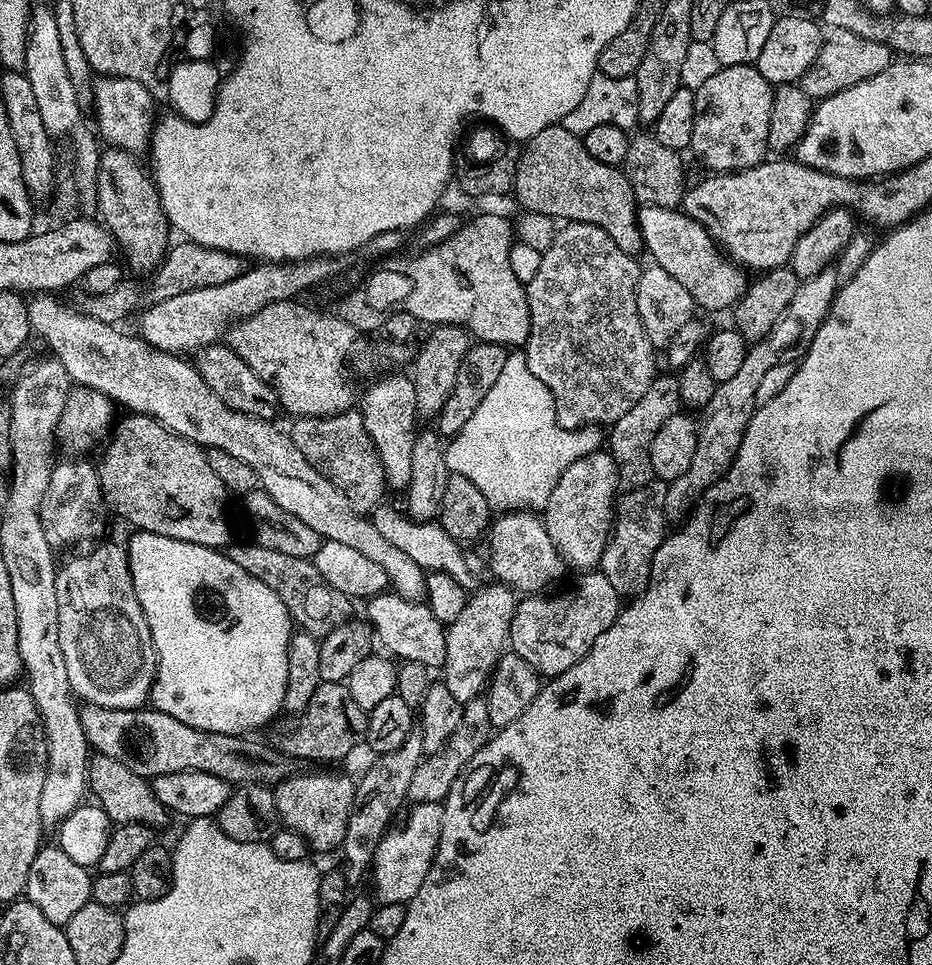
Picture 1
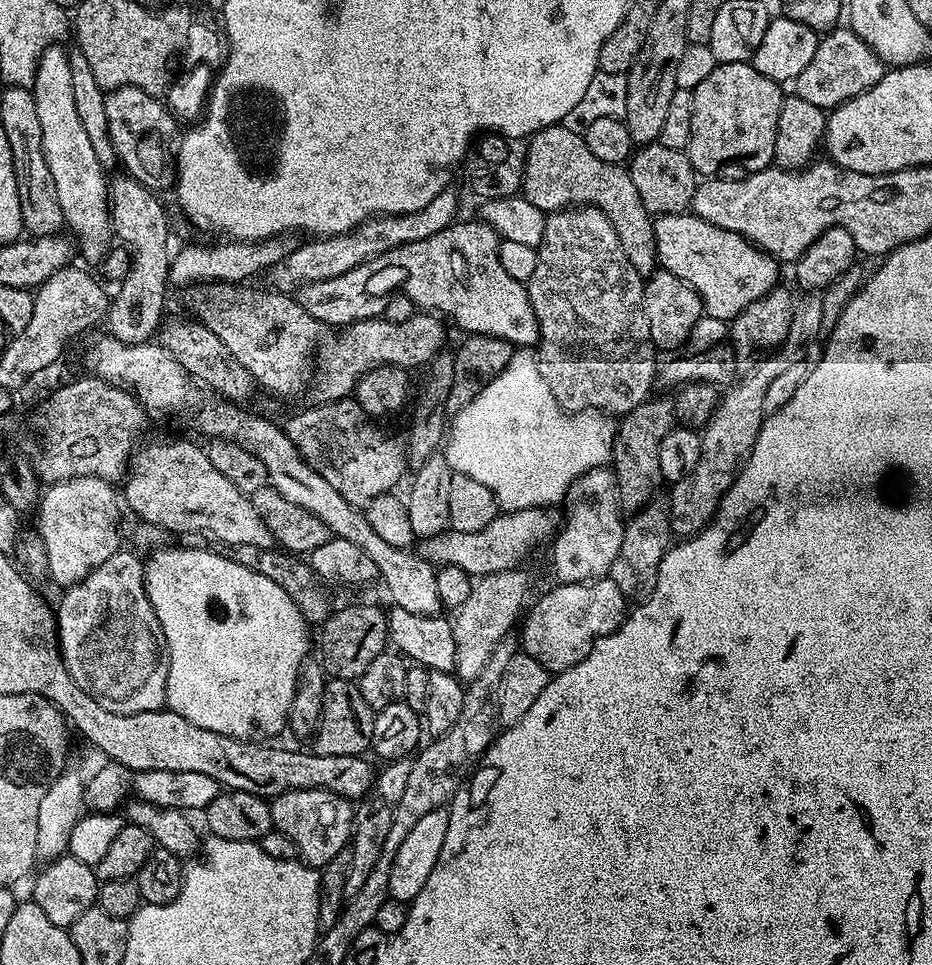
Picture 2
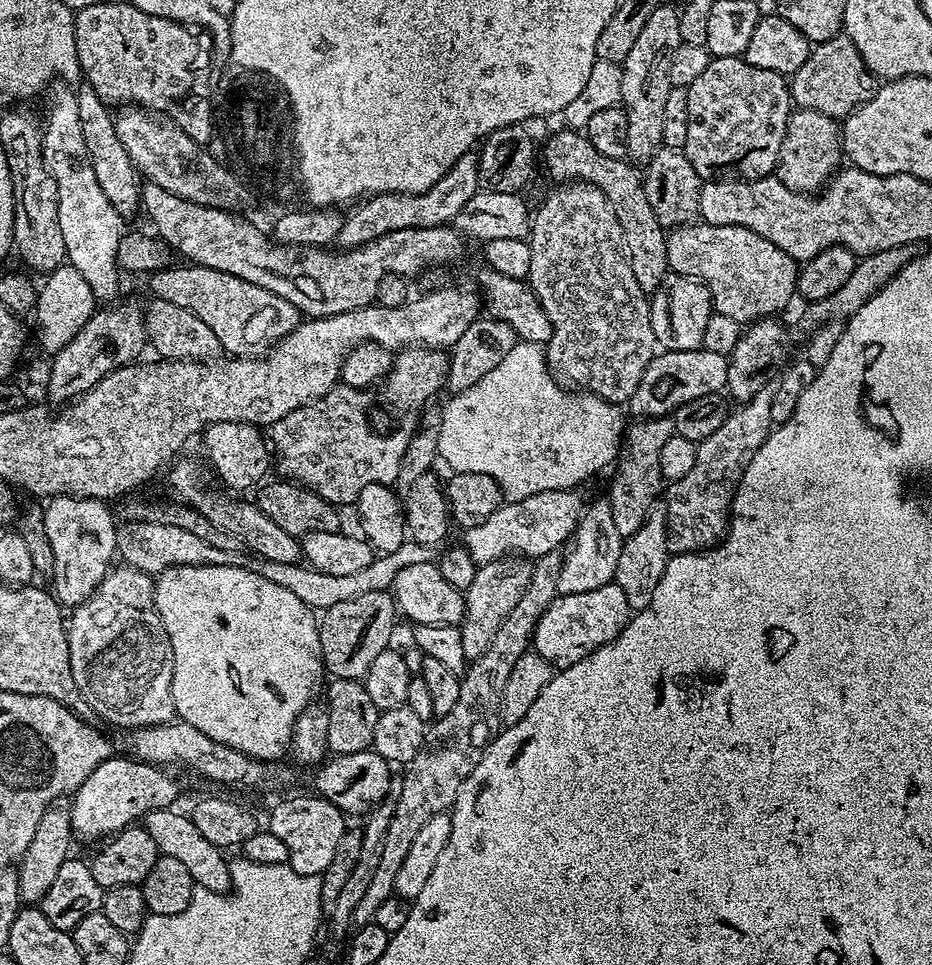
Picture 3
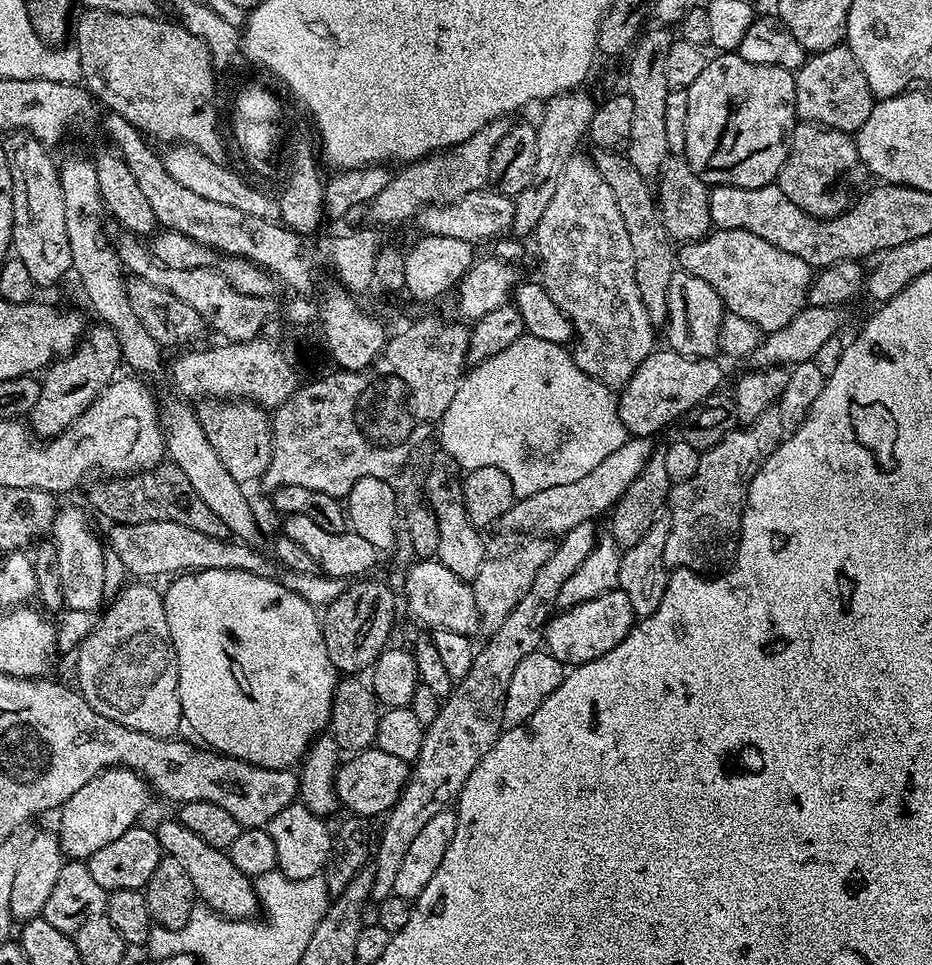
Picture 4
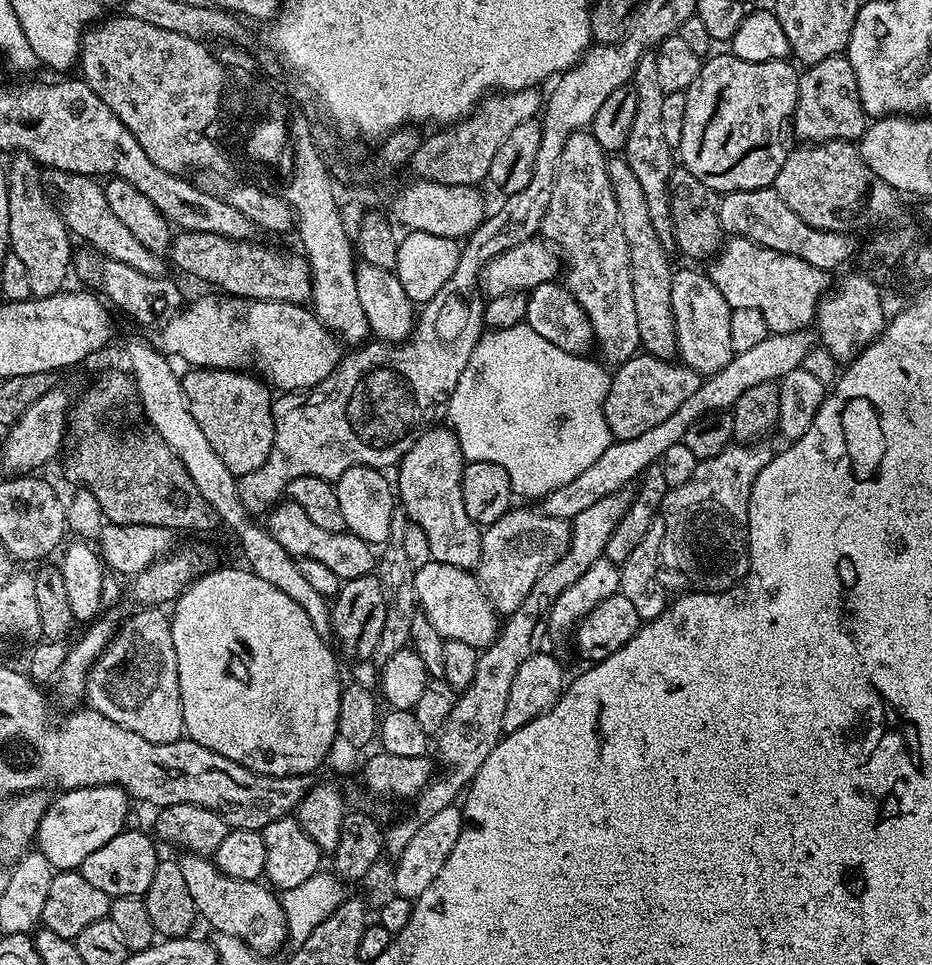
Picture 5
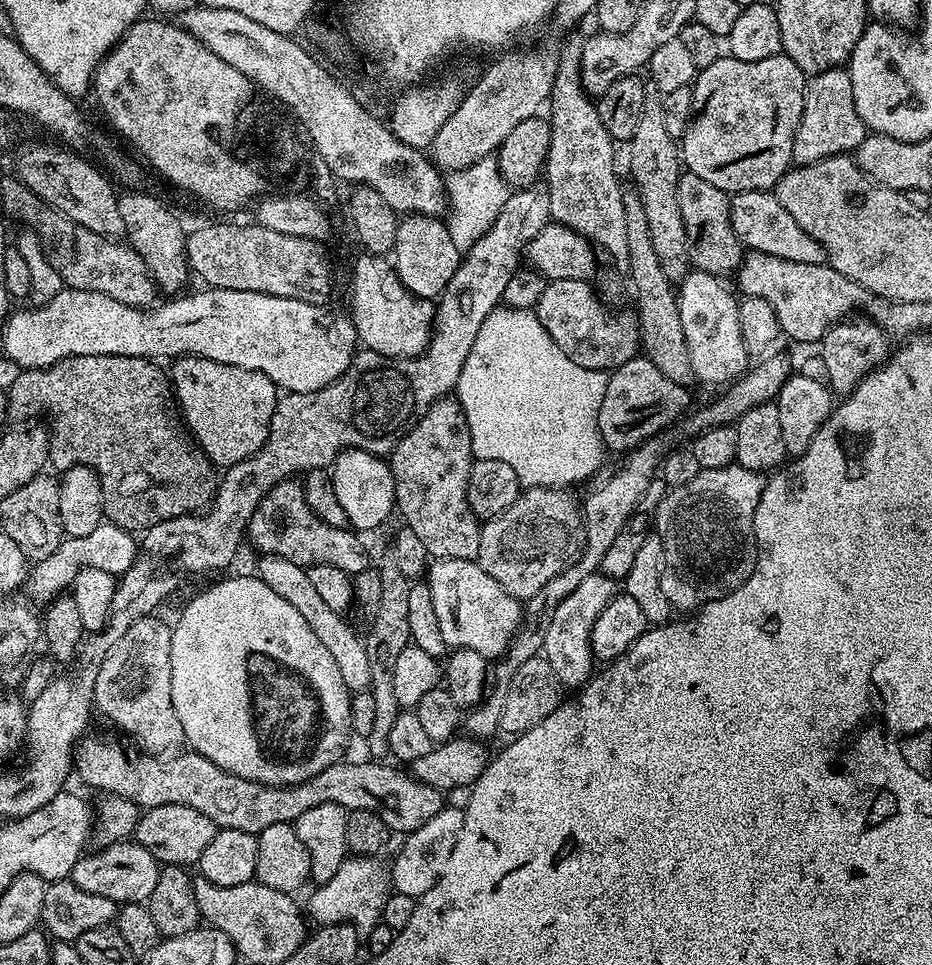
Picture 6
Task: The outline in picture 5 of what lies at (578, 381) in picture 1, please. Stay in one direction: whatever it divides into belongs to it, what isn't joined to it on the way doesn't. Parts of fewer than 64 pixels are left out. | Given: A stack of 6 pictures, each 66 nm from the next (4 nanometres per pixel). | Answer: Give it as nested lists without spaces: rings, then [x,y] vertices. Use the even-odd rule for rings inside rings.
[[[581,130],[568,139],[558,162],[554,194],[550,194],[550,206],[546,206],[546,218],[540,232],[543,239],[558,249],[566,265],[563,283],[590,318],[598,352],[600,348],[609,365],[619,366],[637,355],[641,347],[638,317],[634,310],[630,250],[620,225],[608,161],[609,157],[602,146],[598,146],[591,131]]]

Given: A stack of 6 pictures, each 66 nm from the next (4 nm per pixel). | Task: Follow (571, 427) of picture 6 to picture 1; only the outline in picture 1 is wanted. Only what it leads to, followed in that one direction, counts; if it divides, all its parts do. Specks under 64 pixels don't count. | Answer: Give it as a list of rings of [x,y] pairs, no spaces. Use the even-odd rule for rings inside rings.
[[[509,351],[506,366],[502,366],[502,374],[490,386],[486,398],[482,398],[478,410],[470,417],[470,422],[447,441],[444,449],[446,466],[449,473],[462,478],[470,478],[478,490],[482,490],[486,502],[497,513],[514,512],[517,509],[540,510],[547,504],[552,491],[558,486],[558,480],[571,464],[578,462],[591,452],[601,451],[602,432],[596,426],[586,428],[563,428],[556,420],[556,401],[552,399],[550,390],[530,374],[530,366],[526,366],[523,351]]]

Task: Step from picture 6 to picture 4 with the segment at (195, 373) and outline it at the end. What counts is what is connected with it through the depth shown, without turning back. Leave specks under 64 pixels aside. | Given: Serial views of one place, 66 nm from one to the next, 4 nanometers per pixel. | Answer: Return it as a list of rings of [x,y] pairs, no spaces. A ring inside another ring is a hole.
[[[208,398],[199,405],[198,415],[202,430],[206,430],[206,438],[210,438],[210,446],[218,458],[222,458],[222,466],[242,486],[247,480],[259,481],[264,475],[266,466],[270,466],[272,457],[272,421],[269,413],[259,404],[251,400],[218,400]]]

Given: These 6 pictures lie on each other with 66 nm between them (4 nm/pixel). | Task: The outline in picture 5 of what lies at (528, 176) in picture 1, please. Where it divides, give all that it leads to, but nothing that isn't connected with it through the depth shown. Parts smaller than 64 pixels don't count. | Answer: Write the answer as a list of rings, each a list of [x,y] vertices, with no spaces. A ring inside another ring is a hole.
[[[622,156],[611,157],[608,161],[608,173],[614,190],[614,198],[618,202],[620,225],[626,234],[626,246],[630,250],[632,281],[634,282],[634,310],[638,317],[640,347],[649,356],[669,362],[675,361],[678,356],[676,351],[678,334],[676,333],[674,306],[672,305],[672,273],[674,265],[668,261],[669,249],[661,242],[658,230],[654,230],[654,222],[650,222],[650,209],[646,206],[646,194],[642,194],[642,185],[638,183],[638,177],[634,175],[634,170],[630,170],[627,160]]]

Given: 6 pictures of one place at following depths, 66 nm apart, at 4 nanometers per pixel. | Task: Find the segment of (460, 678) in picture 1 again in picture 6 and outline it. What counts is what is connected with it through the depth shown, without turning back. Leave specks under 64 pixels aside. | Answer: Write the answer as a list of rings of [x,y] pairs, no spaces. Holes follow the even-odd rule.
[[[530,488],[521,491],[520,497],[493,520],[483,521],[480,530],[480,554],[478,563],[490,578],[497,580],[516,600],[527,602],[550,578],[558,578],[582,554],[584,526],[582,504],[571,496],[568,488]]]

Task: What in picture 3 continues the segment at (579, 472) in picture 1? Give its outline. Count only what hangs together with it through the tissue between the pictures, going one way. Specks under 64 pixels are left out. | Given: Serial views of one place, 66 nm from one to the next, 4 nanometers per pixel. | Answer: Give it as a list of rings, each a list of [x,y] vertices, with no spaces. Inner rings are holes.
[[[600,498],[593,504],[591,501],[580,515],[570,547],[563,553],[560,561],[559,595],[578,594],[582,590],[598,590],[598,586],[613,583],[618,570],[618,554],[622,554],[624,542],[625,537],[620,536],[614,526],[614,514],[608,499]]]

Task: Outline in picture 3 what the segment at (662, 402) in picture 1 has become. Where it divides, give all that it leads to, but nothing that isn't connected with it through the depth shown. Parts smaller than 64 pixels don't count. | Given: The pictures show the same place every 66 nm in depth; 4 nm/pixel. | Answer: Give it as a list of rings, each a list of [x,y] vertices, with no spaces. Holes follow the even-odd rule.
[[[671,415],[636,418],[633,421],[633,424],[631,421],[627,425],[624,443],[615,465],[616,477],[606,492],[606,499],[614,514],[614,526],[618,534],[625,538],[633,536],[644,525],[648,510],[655,506],[665,491],[666,481],[658,461],[662,455],[662,445],[676,435],[676,421]]]

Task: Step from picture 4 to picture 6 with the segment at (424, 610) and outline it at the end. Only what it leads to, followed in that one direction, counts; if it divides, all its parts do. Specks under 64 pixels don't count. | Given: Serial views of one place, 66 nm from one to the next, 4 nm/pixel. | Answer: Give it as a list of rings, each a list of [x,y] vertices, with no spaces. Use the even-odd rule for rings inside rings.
[[[432,560],[426,572],[426,583],[434,598],[438,630],[442,630],[442,638],[446,638],[449,649],[478,650],[478,654],[490,662],[503,657],[513,636],[520,630],[521,601],[490,578],[476,560]]]

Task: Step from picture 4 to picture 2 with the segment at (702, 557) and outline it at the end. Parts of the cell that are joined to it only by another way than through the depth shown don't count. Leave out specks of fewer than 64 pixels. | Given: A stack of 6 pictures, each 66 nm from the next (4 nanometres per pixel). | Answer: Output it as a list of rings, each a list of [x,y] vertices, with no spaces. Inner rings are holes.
[[[808,294],[804,297],[806,298],[801,304],[799,301],[795,305],[790,328],[783,342],[771,354],[757,359],[753,363],[757,364],[745,376],[743,373],[721,395],[720,405],[700,432],[702,458],[698,458],[698,466],[694,466],[694,470],[690,470],[686,478],[671,485],[668,517],[672,523],[672,531],[677,537],[687,538],[701,532],[708,525],[708,521],[715,516],[721,498],[728,493],[728,487],[736,480],[736,473],[743,468],[745,460],[751,454],[754,442],[766,419],[762,406],[762,398],[766,398],[766,386],[770,386],[772,379],[778,374],[783,374],[794,361],[801,359],[808,348],[808,343],[820,336],[822,314],[826,307],[826,301],[822,298],[824,296]]]

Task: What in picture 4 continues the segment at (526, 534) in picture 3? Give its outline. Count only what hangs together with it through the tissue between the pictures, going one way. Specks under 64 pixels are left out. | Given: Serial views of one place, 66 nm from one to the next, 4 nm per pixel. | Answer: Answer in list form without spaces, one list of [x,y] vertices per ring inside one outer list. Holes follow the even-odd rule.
[[[633,436],[628,439],[610,458],[594,466],[583,478],[569,482],[563,486],[550,486],[550,490],[538,490],[538,494],[521,496],[510,506],[508,513],[498,521],[501,529],[509,532],[527,532],[549,538],[559,538],[564,533],[574,530],[587,520],[595,521],[596,516],[607,513],[622,498],[622,494],[630,488],[630,482],[642,474],[642,466],[652,456],[653,441],[646,436]]]

